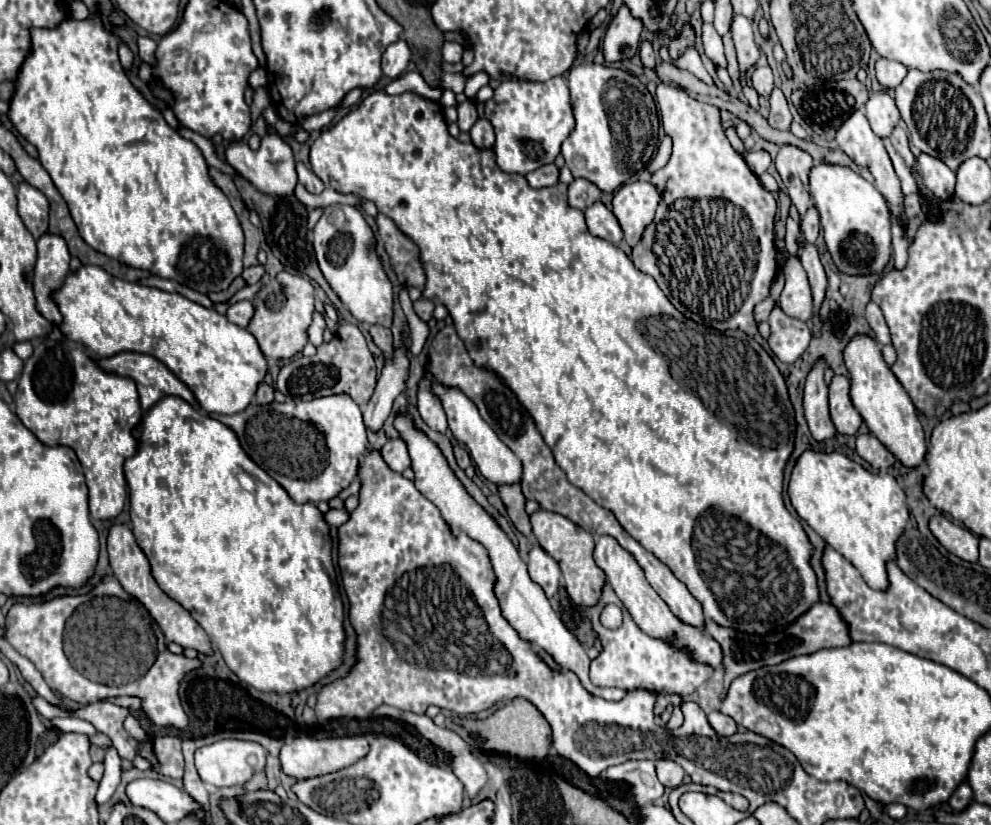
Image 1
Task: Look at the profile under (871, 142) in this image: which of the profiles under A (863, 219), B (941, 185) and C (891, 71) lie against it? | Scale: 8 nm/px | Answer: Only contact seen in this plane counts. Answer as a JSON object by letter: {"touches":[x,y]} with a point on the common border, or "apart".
{"A":{"touches":[883,197]},"B":"apart","C":"apart"}

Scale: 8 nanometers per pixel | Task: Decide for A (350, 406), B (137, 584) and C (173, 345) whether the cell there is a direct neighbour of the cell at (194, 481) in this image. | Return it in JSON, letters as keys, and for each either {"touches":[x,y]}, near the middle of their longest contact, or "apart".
{"A":{"touches":[257,463]},"B":{"touches":[163,589]},"C":{"touches":[202,410]}}

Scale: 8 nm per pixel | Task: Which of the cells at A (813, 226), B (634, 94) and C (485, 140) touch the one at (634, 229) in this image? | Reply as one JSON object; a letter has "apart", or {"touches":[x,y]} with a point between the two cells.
{"A":"apart","B":{"touches":[623,184]},"C":"apart"}

